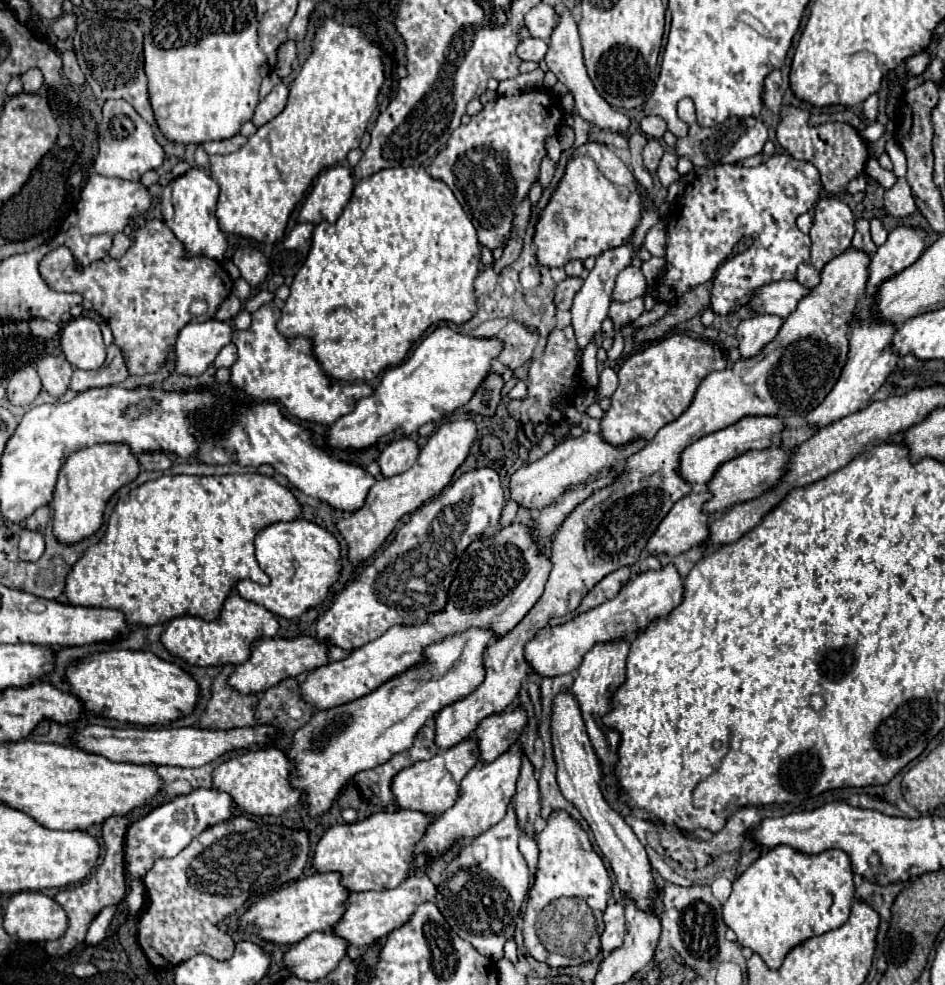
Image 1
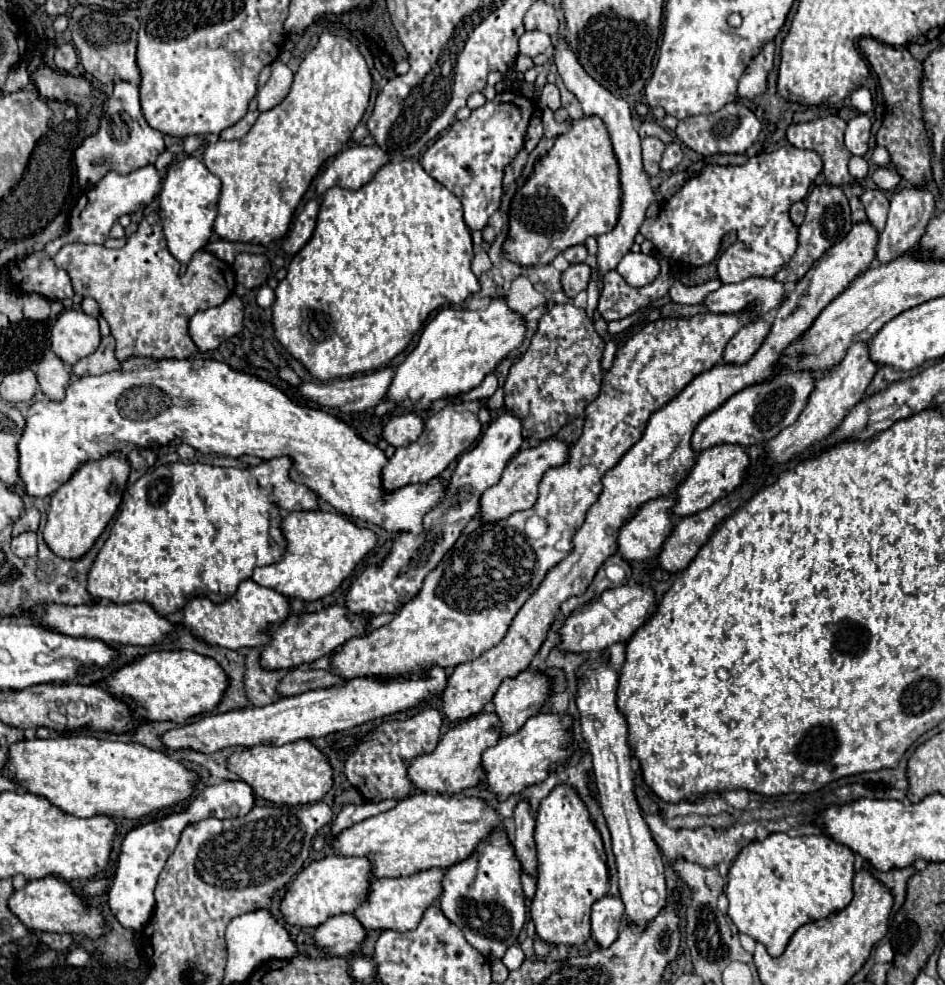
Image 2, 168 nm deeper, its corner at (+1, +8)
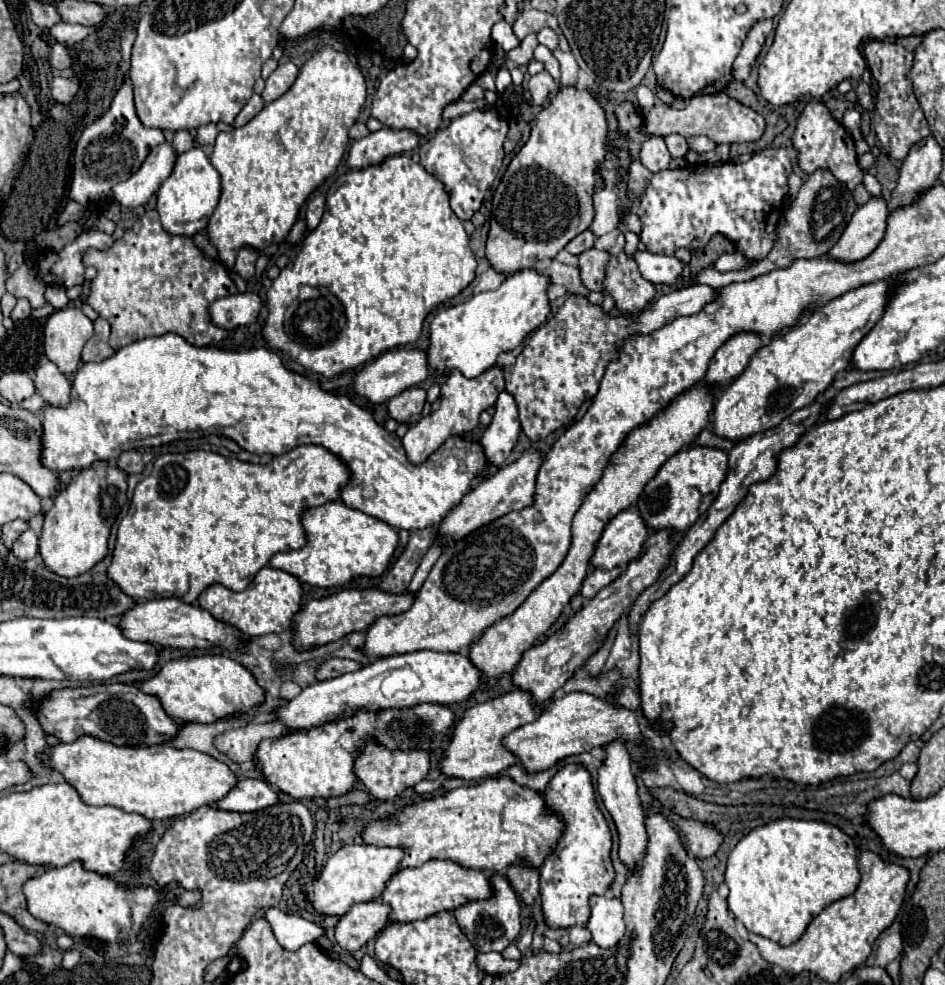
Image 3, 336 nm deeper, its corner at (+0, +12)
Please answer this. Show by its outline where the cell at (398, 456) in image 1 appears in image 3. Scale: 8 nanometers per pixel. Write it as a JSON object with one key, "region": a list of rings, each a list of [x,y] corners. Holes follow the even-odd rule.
{"region":[[[410,387],[388,401],[388,411],[390,417],[396,419],[398,423],[416,423],[420,419],[424,403],[426,403],[426,391],[420,387]]]}

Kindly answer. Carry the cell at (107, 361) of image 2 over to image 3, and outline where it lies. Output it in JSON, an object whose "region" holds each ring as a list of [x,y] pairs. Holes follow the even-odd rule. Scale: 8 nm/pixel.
{"region":[[[98,317],[94,321],[94,335],[90,337],[90,341],[84,345],[84,351],[82,351],[82,361],[88,363],[88,361],[102,361],[102,359],[108,359],[114,349],[108,345],[108,337],[110,337],[110,325]]]}

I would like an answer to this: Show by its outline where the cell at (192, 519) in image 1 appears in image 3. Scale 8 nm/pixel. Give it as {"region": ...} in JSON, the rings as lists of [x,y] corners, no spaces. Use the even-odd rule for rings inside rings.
{"region":[[[300,445],[274,457],[268,465],[246,463],[236,457],[224,457],[202,449],[160,455],[154,461],[152,473],[134,489],[128,515],[118,527],[116,551],[108,575],[124,593],[142,601],[150,601],[152,597],[176,597],[194,603],[198,595],[214,583],[232,591],[242,591],[276,553],[306,545],[306,535],[300,523],[304,509],[336,501],[348,479],[348,465],[318,445]]]}

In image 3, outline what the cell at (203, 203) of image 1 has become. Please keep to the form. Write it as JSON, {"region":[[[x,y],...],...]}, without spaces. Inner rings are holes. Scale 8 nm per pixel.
{"region":[[[192,147],[190,151],[182,153],[176,161],[172,175],[162,183],[156,193],[156,209],[162,221],[162,227],[172,235],[192,237],[200,229],[206,227],[210,215],[214,213],[218,199],[220,199],[220,175],[212,167],[210,159],[202,151],[202,147]]]}

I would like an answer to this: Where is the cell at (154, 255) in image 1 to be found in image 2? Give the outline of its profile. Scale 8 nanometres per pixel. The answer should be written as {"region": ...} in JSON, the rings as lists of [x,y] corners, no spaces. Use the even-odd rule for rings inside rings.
{"region":[[[151,213],[141,223],[139,229],[127,239],[121,249],[107,249],[103,245],[83,245],[69,243],[65,245],[57,257],[53,259],[59,269],[65,269],[73,281],[75,293],[83,297],[91,297],[99,303],[101,315],[107,319],[111,327],[111,335],[117,341],[115,355],[123,363],[129,357],[149,357],[149,359],[187,359],[195,345],[187,335],[187,323],[197,311],[205,311],[221,305],[235,291],[235,273],[233,267],[225,261],[217,259],[213,253],[199,249],[187,269],[183,271],[179,261],[167,251],[167,241],[163,235],[163,227],[159,223],[159,215]]]}

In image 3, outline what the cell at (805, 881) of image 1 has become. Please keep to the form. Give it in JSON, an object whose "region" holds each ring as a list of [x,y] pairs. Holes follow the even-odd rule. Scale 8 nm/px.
{"region":[[[776,819],[766,825],[752,829],[744,835],[734,851],[728,857],[728,867],[724,881],[730,889],[730,911],[734,917],[752,933],[772,939],[780,945],[796,943],[810,921],[826,909],[830,903],[848,897],[856,891],[860,883],[858,871],[858,849],[842,829],[822,823],[822,821],[804,821],[804,819]]]}

